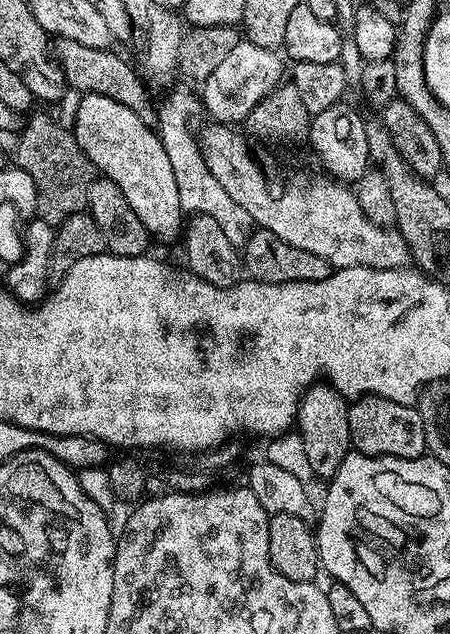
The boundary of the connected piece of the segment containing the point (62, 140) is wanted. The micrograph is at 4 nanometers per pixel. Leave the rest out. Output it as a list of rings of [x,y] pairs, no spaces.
[[[34,112],[25,122],[24,129],[16,138],[16,168],[22,169],[34,181],[37,188],[36,216],[51,226],[58,226],[65,218],[89,208],[91,183],[99,174],[91,159],[79,147],[72,128],[60,125],[45,113]]]

